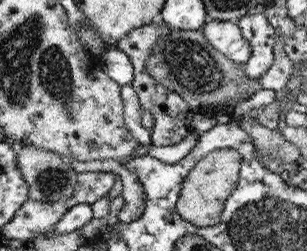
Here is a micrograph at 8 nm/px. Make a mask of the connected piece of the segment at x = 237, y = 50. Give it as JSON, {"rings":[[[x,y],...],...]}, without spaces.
{"rings":[[[239,19],[212,20],[200,29],[218,52],[237,63],[245,63],[251,55],[251,48],[246,37],[237,25]]]}

